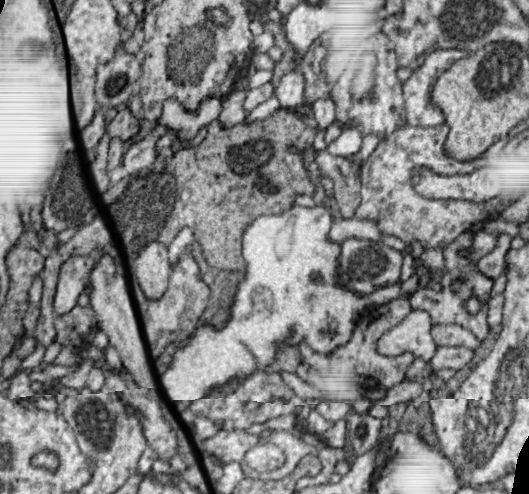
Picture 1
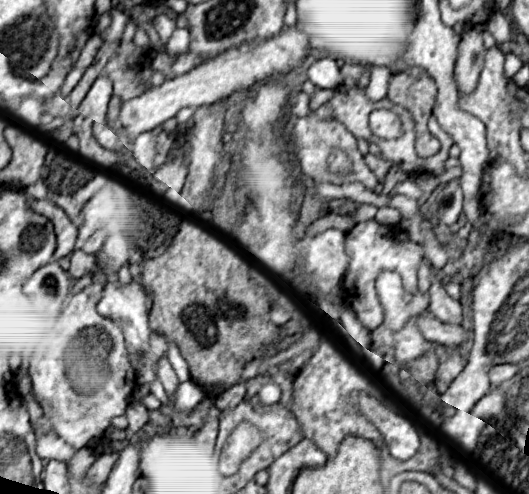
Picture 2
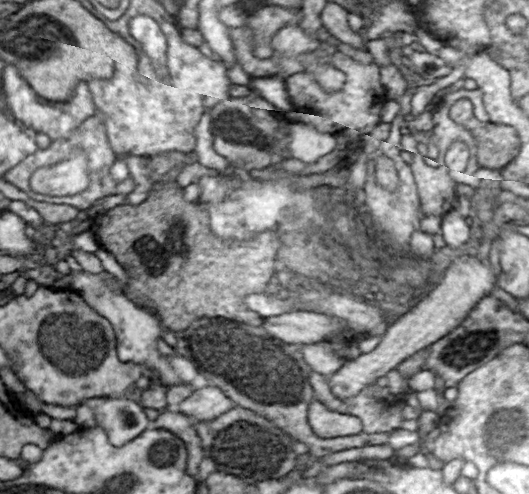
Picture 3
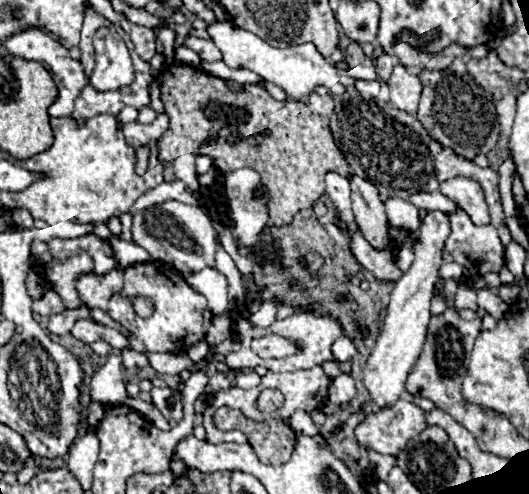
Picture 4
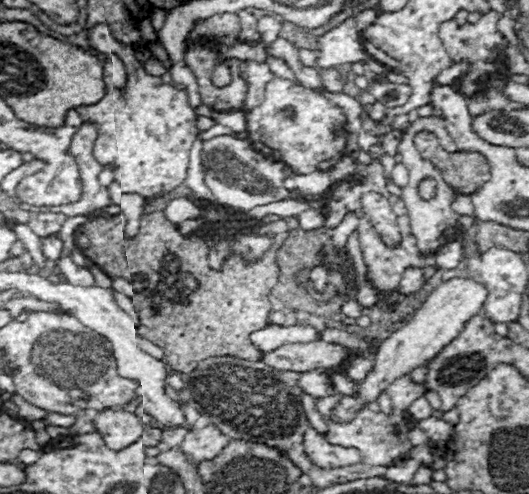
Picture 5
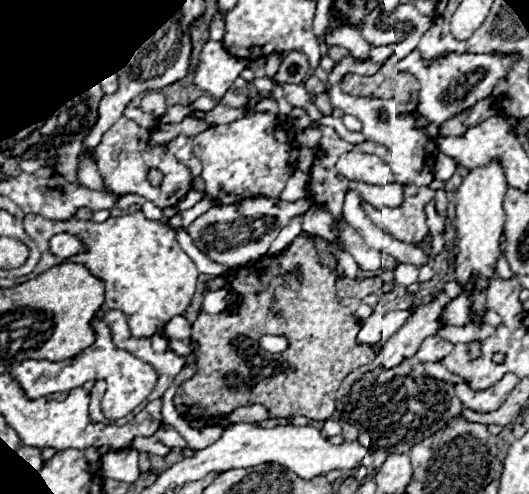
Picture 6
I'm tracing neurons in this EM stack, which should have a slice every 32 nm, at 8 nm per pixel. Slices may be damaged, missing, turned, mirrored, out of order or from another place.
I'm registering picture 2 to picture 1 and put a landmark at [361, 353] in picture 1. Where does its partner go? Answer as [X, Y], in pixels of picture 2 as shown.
[371, 256]

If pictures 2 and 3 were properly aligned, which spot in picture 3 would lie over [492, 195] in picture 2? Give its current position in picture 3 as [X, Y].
[452, 32]

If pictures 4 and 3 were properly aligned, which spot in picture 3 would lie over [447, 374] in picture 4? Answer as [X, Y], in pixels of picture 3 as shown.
[492, 338]

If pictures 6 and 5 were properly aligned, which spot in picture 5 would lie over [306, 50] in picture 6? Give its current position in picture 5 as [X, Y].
[417, 90]

